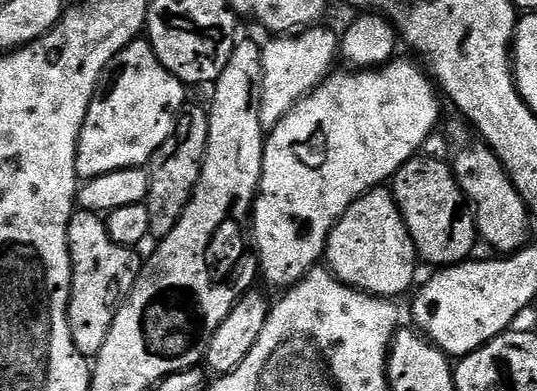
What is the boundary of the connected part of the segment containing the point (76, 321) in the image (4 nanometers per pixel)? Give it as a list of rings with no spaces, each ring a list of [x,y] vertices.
[[[75,210],[74,216],[70,218],[68,225],[68,249],[70,250],[70,304],[68,305],[68,325],[72,333],[72,341],[76,341],[76,349],[80,349],[80,353],[87,357],[96,357],[100,353],[100,349],[104,349],[104,341],[108,341],[108,331],[112,329],[112,323],[116,317],[116,313],[122,307],[123,301],[128,297],[128,293],[132,289],[132,285],[136,285],[139,273],[142,272],[144,262],[143,256],[138,256],[139,253],[133,247],[125,247],[116,241],[112,241],[112,237],[106,228],[106,220],[97,211]]]

